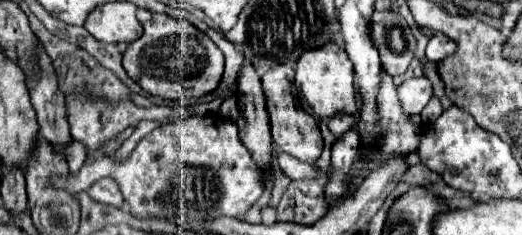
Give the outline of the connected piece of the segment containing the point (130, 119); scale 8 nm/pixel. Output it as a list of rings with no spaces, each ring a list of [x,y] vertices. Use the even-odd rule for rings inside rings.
[[[67,96],[67,108],[69,108],[69,124],[71,124],[71,136],[73,140],[85,144],[87,148],[87,162],[97,160],[99,156],[105,156],[101,152],[101,146],[113,138],[117,138],[117,134],[121,134],[125,128],[141,122],[141,120],[159,120],[159,122],[171,122],[177,120],[177,112],[175,108],[169,106],[151,106],[151,108],[141,108],[133,102],[127,104],[107,104],[103,100],[91,100],[87,96]]]

